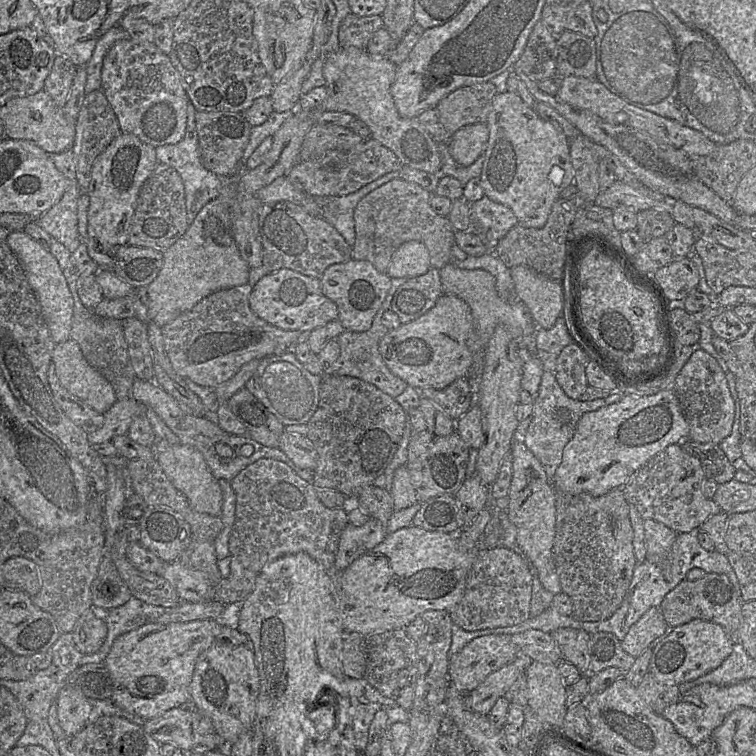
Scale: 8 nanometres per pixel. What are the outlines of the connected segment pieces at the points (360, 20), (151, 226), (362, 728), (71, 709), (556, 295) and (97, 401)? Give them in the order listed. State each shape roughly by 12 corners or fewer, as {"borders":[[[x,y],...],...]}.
{"borders":[[[350,13],[339,29],[340,47],[366,50],[383,28],[381,15]],[[159,163],[128,243],[164,253],[189,226],[182,178]],[[343,673],[355,746],[364,753],[375,713],[395,723],[396,702],[364,678]],[[64,686],[55,701],[67,737],[88,724],[90,700]],[[525,265],[511,268],[520,301],[536,326],[563,313],[562,280]],[[71,338],[55,344],[61,386],[105,414],[116,402],[109,381]]]}

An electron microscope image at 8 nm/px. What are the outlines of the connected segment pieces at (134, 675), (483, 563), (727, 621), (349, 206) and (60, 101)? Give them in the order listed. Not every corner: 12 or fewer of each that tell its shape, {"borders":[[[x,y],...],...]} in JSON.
{"borders":[[[221,618],[150,622],[104,660],[110,700],[145,720],[189,704]],[[480,547],[448,615],[466,631],[531,617],[530,563]],[[725,574],[682,580],[660,604],[666,623],[721,625],[738,642],[743,600]],[[393,171],[340,197],[313,198],[322,218],[352,247],[357,204],[375,189],[397,178]],[[57,54],[43,90],[60,108],[68,101],[77,68]]]}

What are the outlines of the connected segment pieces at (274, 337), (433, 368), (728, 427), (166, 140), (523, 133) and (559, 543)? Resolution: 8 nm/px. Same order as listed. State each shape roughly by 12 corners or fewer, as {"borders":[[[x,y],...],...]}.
{"borders":[[[244,284],[161,328],[179,376],[214,389],[306,340],[259,318]],[[442,294],[388,331],[379,351],[417,389],[467,376],[473,319]],[[697,345],[675,379],[688,439],[719,444],[735,402],[718,362]],[[119,40],[101,90],[122,133],[180,142],[190,102],[154,42]],[[495,96],[480,175],[519,225],[544,227],[574,182],[569,139]],[[621,488],[555,489],[552,553],[578,621],[608,619],[637,565]]]}

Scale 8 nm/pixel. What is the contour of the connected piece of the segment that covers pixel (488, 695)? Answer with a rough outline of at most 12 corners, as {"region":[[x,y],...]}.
{"region":[[522,654],[467,694],[467,705],[488,715],[532,660]]}

